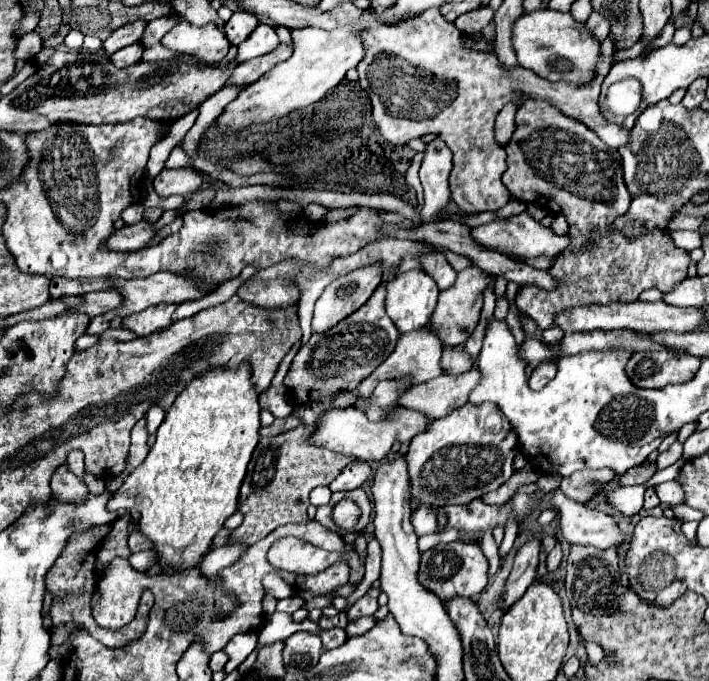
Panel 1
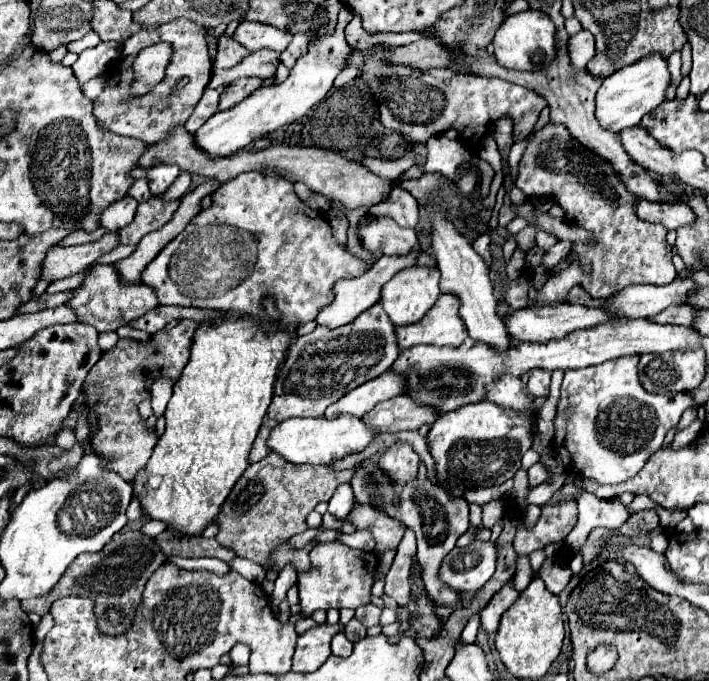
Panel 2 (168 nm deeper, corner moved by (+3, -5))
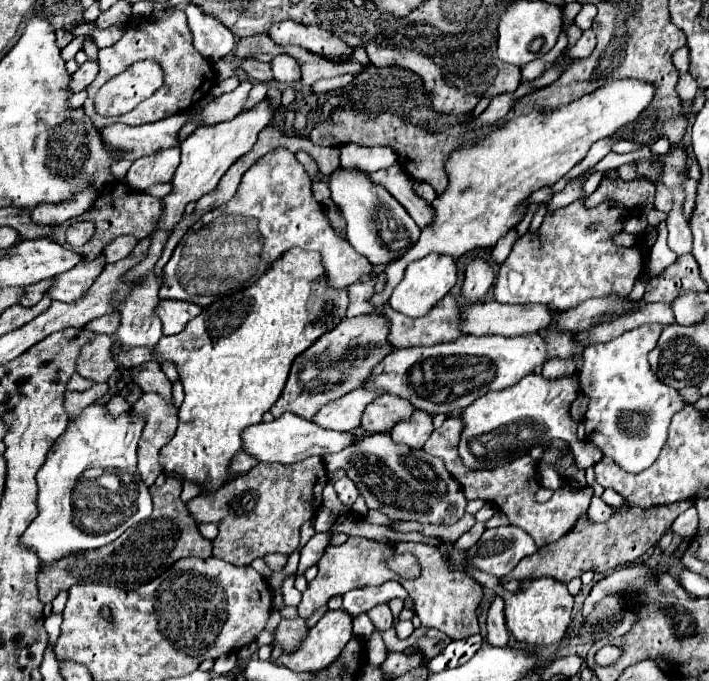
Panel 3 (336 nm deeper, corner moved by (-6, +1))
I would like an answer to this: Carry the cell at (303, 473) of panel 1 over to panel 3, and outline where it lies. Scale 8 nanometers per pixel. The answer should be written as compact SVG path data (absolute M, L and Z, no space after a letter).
M317 456L289 464L289 468L277 462L259 462L249 474L231 480L215 494L195 496L187 502L187 510L197 524L215 522L219 526L219 536L213 540L213 556L235 566L247 566L251 560L265 554L277 552L289 556L299 548L299 528L321 510L321 492L325 484L327 470Z

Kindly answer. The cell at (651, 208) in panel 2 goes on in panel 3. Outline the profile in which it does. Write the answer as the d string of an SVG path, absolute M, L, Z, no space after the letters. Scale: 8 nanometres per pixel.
M601 180L599 188L585 198L585 208L595 208L601 202L613 200L623 208L637 208L641 214L647 214L655 208L655 186L649 180Z

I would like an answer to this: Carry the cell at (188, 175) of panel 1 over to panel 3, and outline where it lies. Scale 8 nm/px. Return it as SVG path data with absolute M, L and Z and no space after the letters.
M169 148L169 150L161 150L157 154L139 158L137 162L133 162L133 166L127 172L129 186L133 190L145 192L153 184L171 182L173 174L177 170L179 154L181 154L179 148Z

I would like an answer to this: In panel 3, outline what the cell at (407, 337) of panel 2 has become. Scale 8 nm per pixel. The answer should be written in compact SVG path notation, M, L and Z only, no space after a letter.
M449 292L443 300L435 304L435 308L421 318L407 318L405 314L395 312L389 304L383 308L383 314L391 320L389 342L395 348L407 346L433 346L437 342L449 342L461 336L457 330L457 314L461 306L457 298Z

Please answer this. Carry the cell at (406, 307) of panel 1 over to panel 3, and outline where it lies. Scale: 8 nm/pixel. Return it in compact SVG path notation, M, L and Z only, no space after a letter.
M429 254L421 260L415 260L407 266L403 280L395 286L393 294L391 294L391 308L409 316L409 318L417 318L427 314L457 282L457 268L451 256L445 254Z

